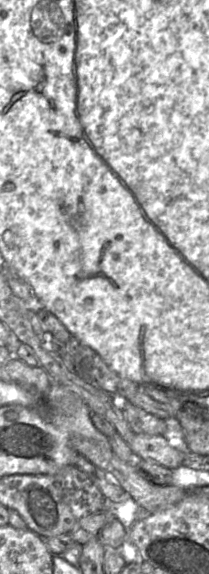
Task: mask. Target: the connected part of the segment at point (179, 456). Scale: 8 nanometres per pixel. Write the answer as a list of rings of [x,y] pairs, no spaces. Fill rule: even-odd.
[[[135,434],[130,449],[137,457],[154,460],[170,470],[185,462],[185,453],[170,445],[164,435]]]

